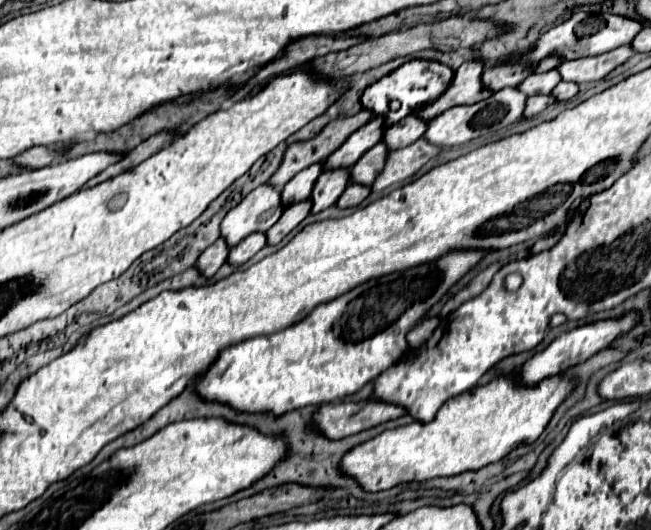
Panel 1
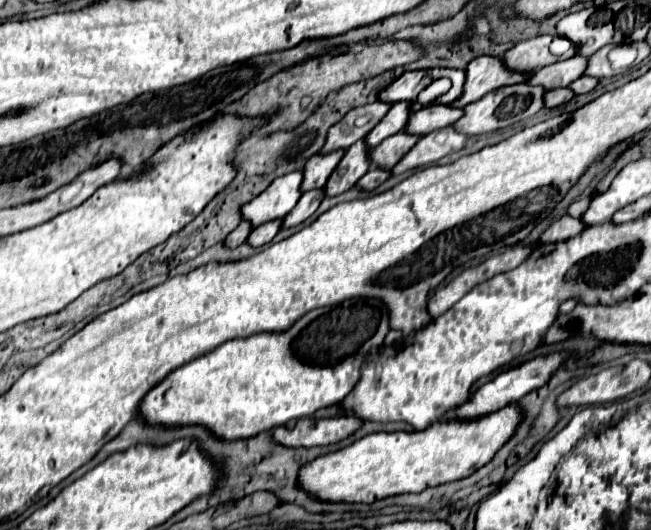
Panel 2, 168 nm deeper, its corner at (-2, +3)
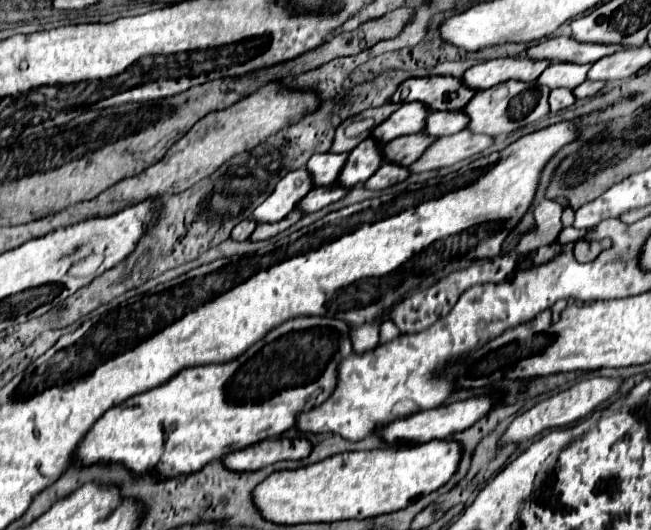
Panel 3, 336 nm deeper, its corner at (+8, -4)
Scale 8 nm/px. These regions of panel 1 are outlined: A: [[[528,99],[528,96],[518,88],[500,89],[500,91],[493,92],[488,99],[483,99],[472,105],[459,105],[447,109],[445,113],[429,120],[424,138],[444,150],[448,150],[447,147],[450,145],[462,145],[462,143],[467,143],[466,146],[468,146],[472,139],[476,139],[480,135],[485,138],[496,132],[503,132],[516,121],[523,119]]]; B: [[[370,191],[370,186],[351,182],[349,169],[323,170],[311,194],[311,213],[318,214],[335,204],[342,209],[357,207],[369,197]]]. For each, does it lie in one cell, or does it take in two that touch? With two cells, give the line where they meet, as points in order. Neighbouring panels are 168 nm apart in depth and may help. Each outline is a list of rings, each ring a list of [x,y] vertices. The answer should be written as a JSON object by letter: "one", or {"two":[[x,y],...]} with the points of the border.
{"A":"one","B":{"two":[[351,182],[341,192],[336,203]]}}

